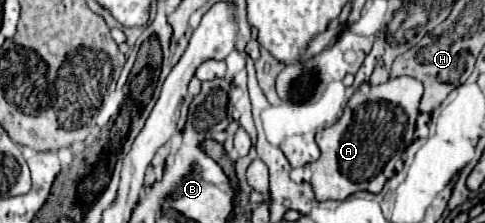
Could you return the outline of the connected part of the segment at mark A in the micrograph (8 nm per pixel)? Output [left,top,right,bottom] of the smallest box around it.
[310,77,422,201]

